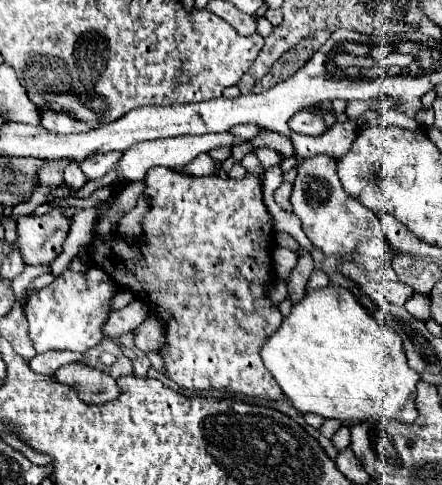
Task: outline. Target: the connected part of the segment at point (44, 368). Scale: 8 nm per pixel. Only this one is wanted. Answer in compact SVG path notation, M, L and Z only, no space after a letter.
M51 350L51 352L45 352L45 354L37 354L31 360L31 370L41 372L41 374L55 374L55 370L61 368L63 364L81 362L81 358L83 358L83 354L77 354L77 352Z

